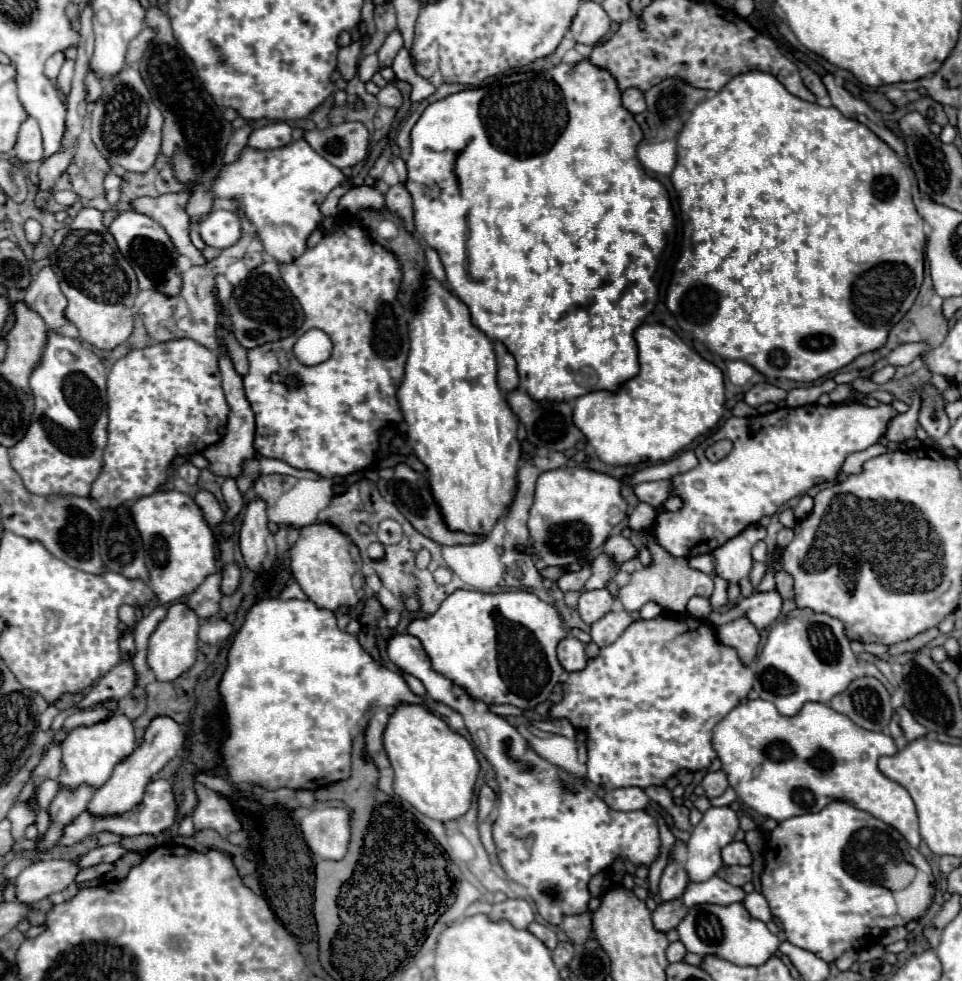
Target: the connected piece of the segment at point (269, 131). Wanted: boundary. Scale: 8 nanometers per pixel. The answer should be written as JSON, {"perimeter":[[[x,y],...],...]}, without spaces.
{"perimeter":[[[272,122],[268,126],[262,126],[252,132],[248,138],[248,146],[266,150],[266,148],[280,148],[284,144],[292,142],[292,128],[286,122]]]}

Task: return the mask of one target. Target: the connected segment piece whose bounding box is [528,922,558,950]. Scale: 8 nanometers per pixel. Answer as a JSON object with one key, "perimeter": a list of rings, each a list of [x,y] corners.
{"perimeter":[[[532,922],[532,924],[528,926],[528,930],[530,930],[538,940],[542,940],[550,950],[556,948],[558,938],[556,938],[556,934],[554,934],[552,928],[548,928],[548,926],[544,926],[544,924],[538,924],[538,922]]]}

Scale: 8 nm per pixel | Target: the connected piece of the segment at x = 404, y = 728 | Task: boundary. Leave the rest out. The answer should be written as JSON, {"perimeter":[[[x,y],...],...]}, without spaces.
{"perimeter":[[[420,704],[398,706],[396,712],[388,720],[388,726],[384,732],[384,748],[394,768],[394,792],[402,800],[410,802],[424,816],[440,820],[440,822],[458,820],[460,816],[468,812],[474,798],[474,784],[480,772],[480,764],[476,760],[476,754],[470,742],[462,738],[460,734],[456,734],[454,730],[450,730],[442,718],[434,716],[428,708]]]}

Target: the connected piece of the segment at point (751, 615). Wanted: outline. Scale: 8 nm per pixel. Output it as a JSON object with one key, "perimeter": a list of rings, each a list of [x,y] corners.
{"perimeter":[[[766,592],[766,594],[754,594],[750,598],[742,598],[734,608],[728,612],[714,614],[714,618],[708,618],[710,626],[720,626],[726,622],[732,622],[738,616],[746,616],[756,628],[768,628],[776,622],[776,618],[782,612],[782,596],[778,592]]]}

